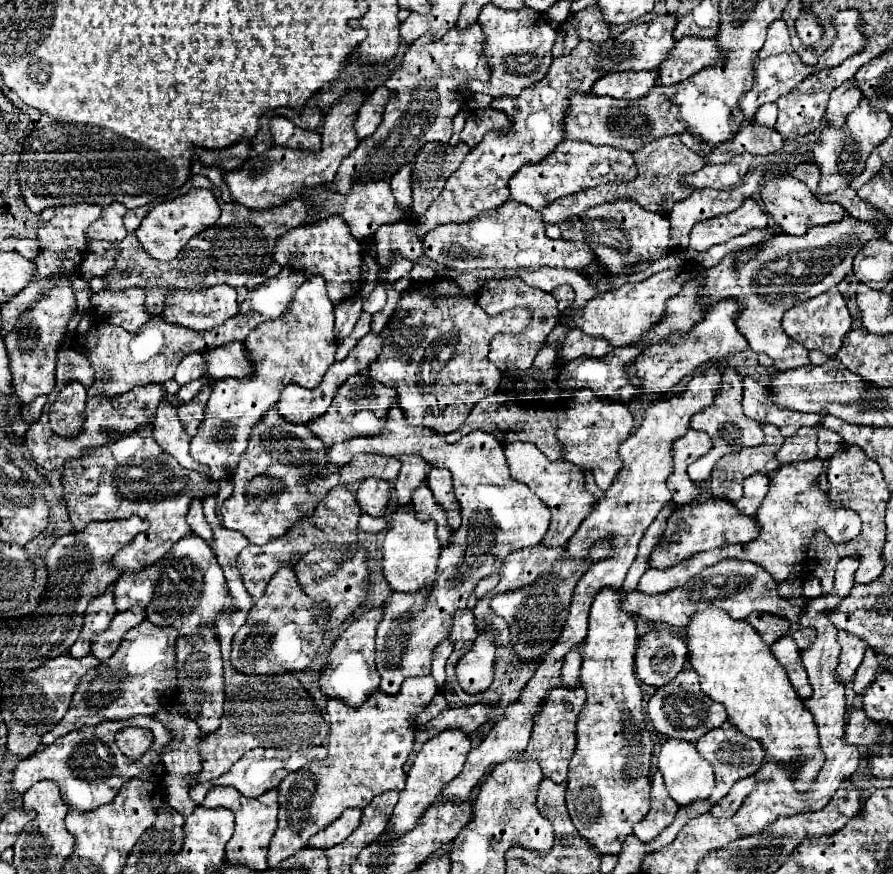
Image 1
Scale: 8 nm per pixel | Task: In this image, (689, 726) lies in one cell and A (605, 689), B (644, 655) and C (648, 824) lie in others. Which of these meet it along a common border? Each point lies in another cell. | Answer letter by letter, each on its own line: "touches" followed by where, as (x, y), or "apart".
A: touches (645, 715)
B: touches (672, 678)
C: apart

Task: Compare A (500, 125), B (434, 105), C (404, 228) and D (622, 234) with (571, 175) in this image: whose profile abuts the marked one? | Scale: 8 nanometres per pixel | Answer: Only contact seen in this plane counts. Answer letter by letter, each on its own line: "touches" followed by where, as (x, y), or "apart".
A: apart
B: apart
C: touches (530, 162)
D: apart

